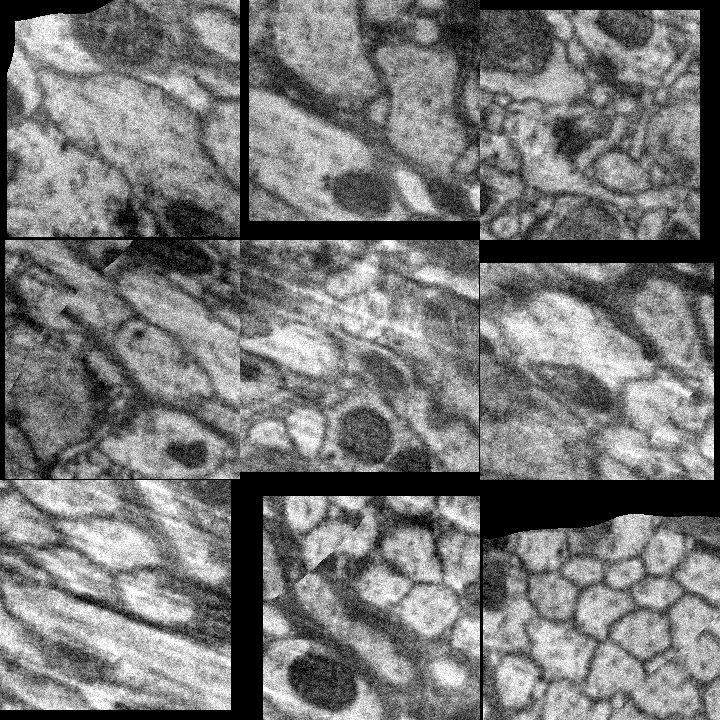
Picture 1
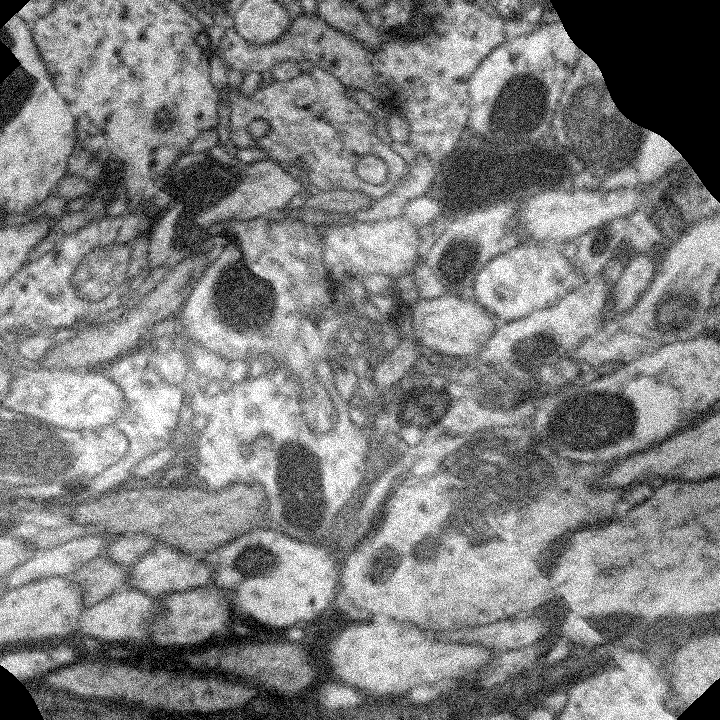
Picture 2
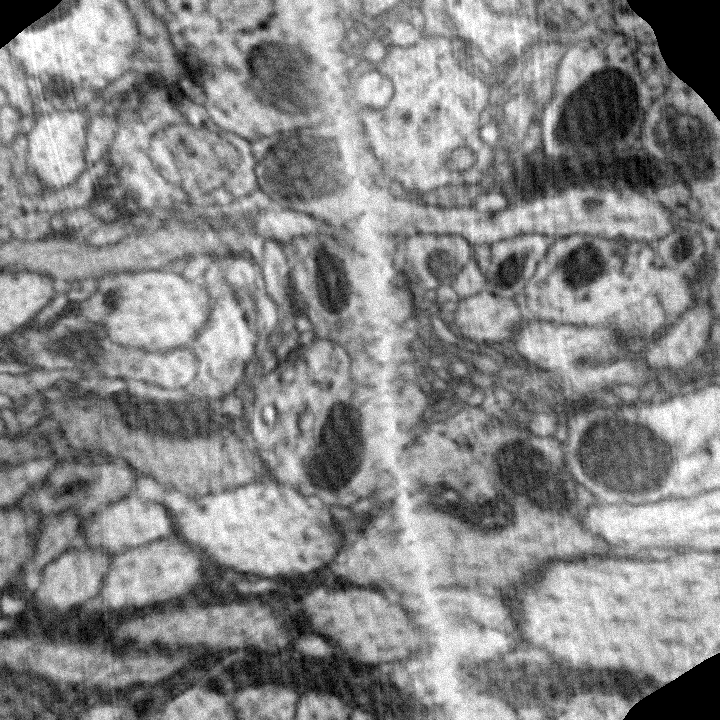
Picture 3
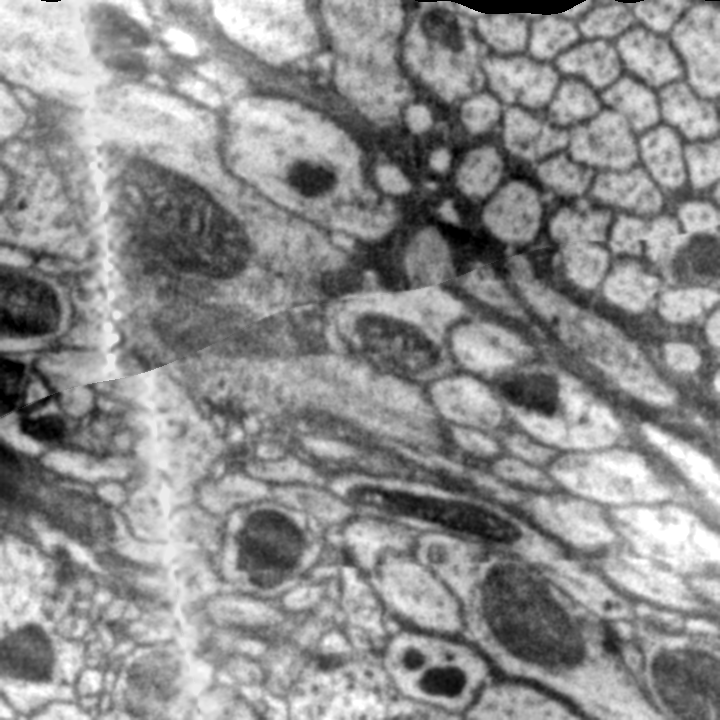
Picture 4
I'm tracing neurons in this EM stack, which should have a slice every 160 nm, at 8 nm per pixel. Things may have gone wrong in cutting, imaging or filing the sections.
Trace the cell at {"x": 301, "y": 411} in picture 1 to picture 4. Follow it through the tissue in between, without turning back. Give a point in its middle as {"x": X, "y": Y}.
{"x": 76, "y": 396}

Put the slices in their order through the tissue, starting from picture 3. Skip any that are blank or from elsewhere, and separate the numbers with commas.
3, 2, 4, 1

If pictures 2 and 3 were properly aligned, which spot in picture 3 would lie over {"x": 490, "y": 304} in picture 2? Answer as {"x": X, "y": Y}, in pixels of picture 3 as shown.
{"x": 556, "y": 294}

